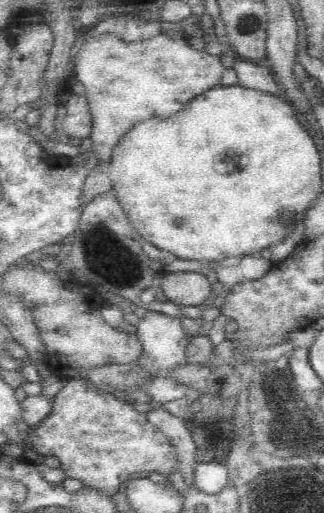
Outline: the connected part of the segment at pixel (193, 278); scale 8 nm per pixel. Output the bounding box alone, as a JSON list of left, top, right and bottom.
[159,272,212,307]

